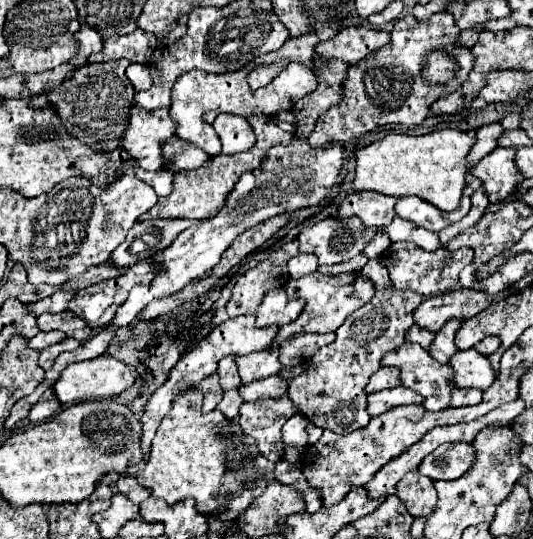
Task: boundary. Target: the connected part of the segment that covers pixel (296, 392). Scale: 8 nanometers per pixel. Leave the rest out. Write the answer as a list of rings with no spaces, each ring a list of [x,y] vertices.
[[[371,259],[363,271],[375,283],[375,297],[369,305],[357,309],[339,329],[335,343],[319,349],[311,357],[307,373],[289,383],[289,397],[299,411],[317,427],[333,433],[353,433],[369,423],[365,385],[369,377],[381,367],[381,357],[387,351],[405,343],[405,333],[413,325],[413,311],[421,305],[423,297],[413,291],[397,291],[391,285],[387,269],[379,259]]]

